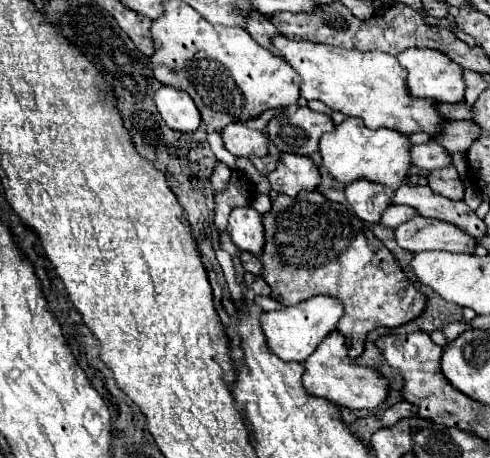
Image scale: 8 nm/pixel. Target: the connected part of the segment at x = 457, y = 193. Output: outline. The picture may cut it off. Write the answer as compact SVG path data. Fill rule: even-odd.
M454 166L430 172L428 186L432 188L432 192L446 196L450 200L462 200L464 198L464 184L462 184Z

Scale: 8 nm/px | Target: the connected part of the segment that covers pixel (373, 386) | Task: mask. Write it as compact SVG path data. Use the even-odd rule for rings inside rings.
M338 330L330 332L322 344L316 348L316 352L304 362L304 390L312 396L320 396L326 398L330 402L336 402L338 406L346 406L346 408L376 408L380 402L384 402L384 398L388 396L388 380L384 376L380 376L378 372L374 372L368 366L360 366L356 364L350 356L348 356L348 348L344 342L344 336L338 334Z

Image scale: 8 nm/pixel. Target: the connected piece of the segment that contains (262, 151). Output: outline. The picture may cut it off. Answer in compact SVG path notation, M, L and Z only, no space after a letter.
M240 122L228 124L222 132L224 148L234 156L266 156L268 154L268 136L264 132L246 128Z

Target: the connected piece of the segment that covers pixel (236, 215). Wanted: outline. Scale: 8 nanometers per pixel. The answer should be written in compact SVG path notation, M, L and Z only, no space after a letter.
M236 208L230 214L230 226L228 232L232 236L232 242L246 252L252 252L256 256L262 254L264 248L264 226L262 226L262 214L258 214L254 208Z

